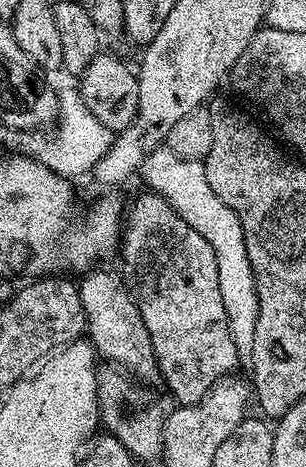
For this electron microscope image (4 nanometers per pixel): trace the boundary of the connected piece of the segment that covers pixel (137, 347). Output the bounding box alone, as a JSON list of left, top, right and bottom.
[77,270,161,384]

